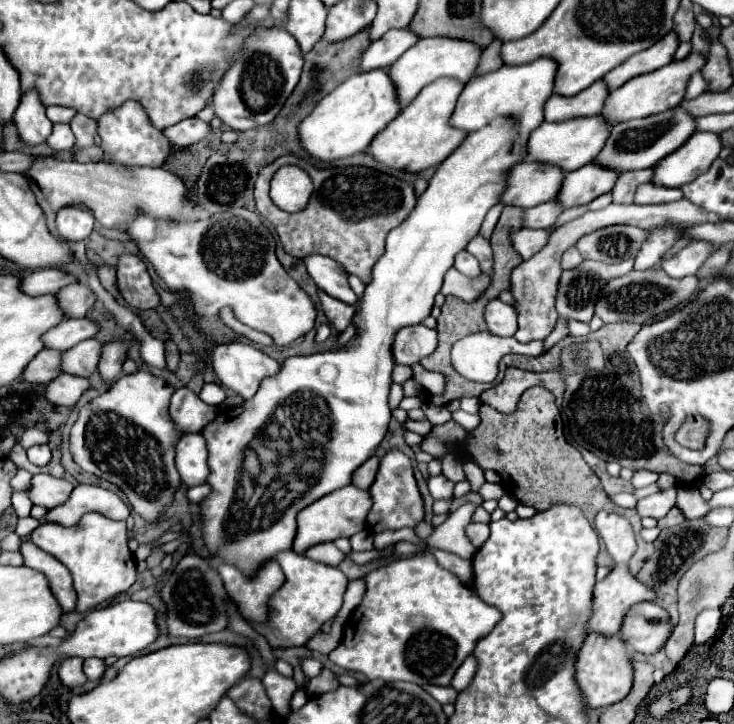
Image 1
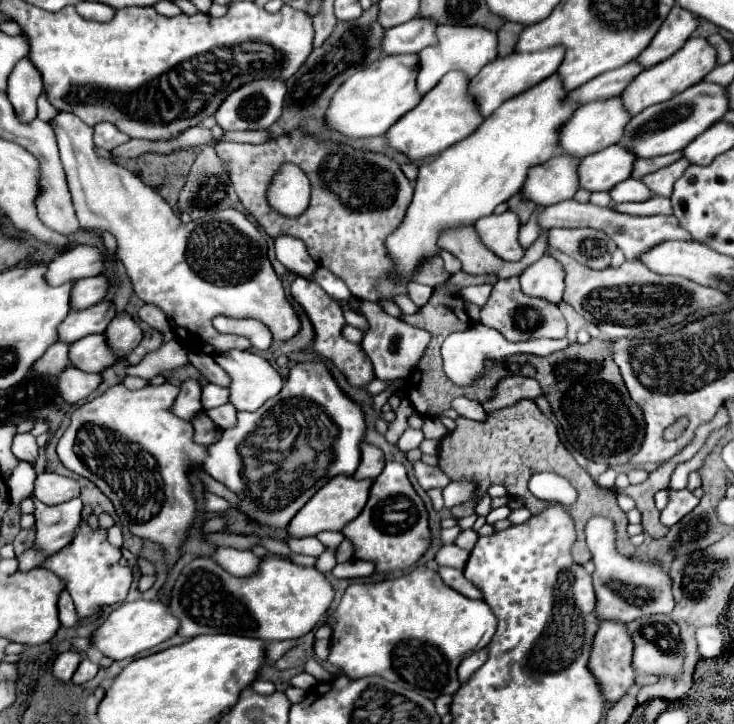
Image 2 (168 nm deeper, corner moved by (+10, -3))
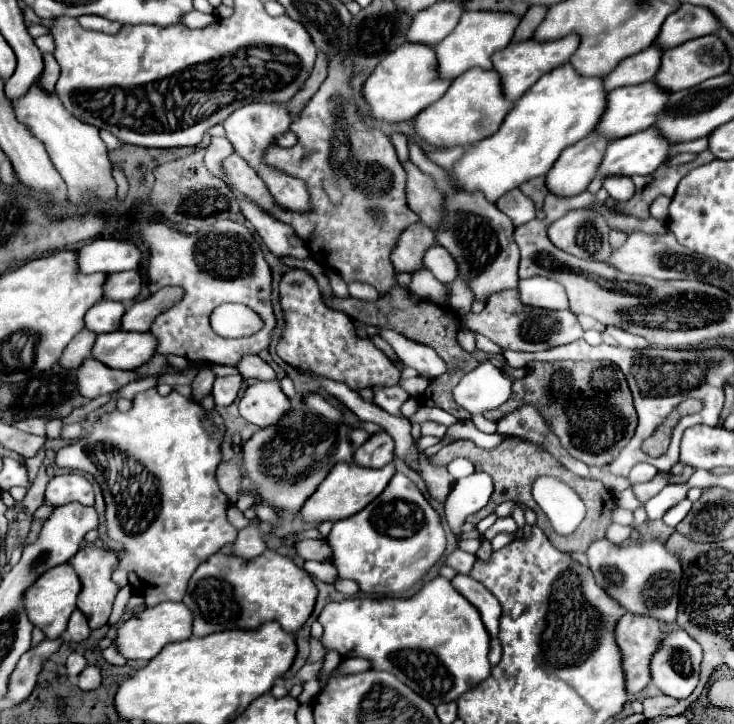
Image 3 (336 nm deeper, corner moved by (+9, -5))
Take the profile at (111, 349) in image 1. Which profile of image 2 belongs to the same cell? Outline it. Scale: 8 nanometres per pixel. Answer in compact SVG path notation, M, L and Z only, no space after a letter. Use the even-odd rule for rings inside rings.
M120 312L110 322L106 330L106 338L108 344L114 348L114 352L118 352L120 358L126 358L142 340L142 328L128 312Z

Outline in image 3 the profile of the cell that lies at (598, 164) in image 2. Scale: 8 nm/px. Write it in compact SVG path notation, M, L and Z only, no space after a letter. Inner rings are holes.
M647 128L639 134L609 142L607 152L599 164L599 176L635 176L651 174L663 164L671 144L655 130Z

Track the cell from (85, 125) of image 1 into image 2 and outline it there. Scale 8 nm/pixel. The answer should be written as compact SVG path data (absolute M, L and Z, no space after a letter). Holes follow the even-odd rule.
M58 112L58 116L50 122L58 148L62 154L62 166L68 178L68 190L72 194L72 204L82 228L98 228L108 230L118 240L118 258L126 266L126 272L132 280L134 292L146 304L158 306L166 318L168 326L172 328L172 320L178 330L172 330L178 336L178 342L188 352L204 352L204 354L218 354L228 350L248 350L250 344L246 338L220 334L212 326L212 314L226 314L236 318L256 318L264 322L274 340L288 340L300 330L300 320L284 296L282 282L278 280L268 256L266 256L266 238L264 234L248 222L248 218L238 210L218 210L210 218L200 218L194 222L184 224L176 212L166 204L166 200L146 186L136 174L128 172L126 168L104 160L98 156L94 142L92 142L92 128L82 124L78 116Z

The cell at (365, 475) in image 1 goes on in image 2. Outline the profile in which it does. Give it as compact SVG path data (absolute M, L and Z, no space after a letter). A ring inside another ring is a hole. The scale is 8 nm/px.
M362 442L360 450L362 450L360 466L354 472L354 476L356 478L376 478L382 472L384 464L386 464L384 452L380 448L376 448L374 444L368 444L368 442Z

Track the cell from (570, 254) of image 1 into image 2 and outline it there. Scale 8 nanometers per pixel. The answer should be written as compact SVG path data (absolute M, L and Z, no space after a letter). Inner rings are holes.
M542 256L538 262L528 266L520 274L520 284L526 296L544 298L552 304L562 302L562 292L564 292L562 266L556 260L550 260L550 256Z

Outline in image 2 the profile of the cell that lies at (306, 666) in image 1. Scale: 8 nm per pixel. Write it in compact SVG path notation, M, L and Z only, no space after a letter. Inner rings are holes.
M302 672L302 674L292 676L292 678L290 678L290 684L292 684L294 688L304 688L304 690L308 690L308 688L314 688L314 686L318 684L318 680L316 680L312 674Z

